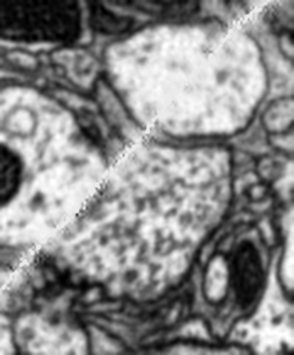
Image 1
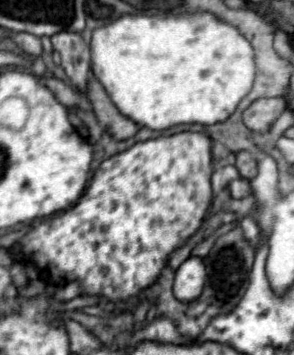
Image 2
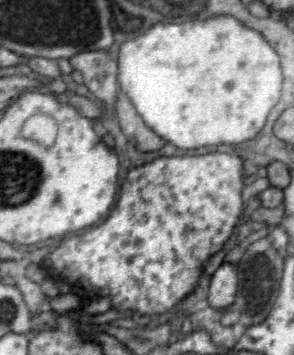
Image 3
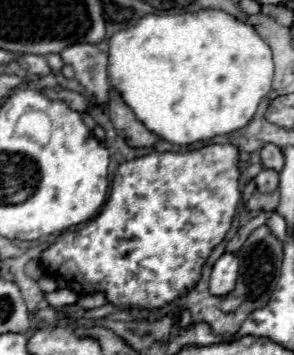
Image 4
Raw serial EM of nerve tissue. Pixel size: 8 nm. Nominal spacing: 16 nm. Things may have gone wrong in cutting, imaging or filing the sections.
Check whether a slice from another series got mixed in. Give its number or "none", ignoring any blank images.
none

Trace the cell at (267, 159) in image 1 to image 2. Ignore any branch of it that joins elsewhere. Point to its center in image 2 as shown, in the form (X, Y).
(245, 162)

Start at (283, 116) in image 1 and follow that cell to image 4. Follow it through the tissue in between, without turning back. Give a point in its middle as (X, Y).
(283, 110)

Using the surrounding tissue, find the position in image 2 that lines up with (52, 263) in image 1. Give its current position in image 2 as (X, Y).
(34, 258)

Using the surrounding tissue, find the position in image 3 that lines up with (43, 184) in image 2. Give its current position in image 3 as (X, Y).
(74, 198)

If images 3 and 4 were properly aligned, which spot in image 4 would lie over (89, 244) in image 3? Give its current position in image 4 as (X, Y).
(86, 239)

